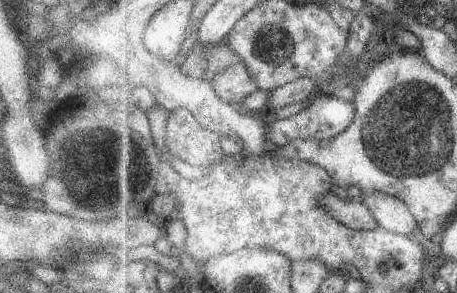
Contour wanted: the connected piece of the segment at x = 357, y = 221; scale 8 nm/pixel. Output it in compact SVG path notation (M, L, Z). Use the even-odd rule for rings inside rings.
M328 192L322 196L322 202L326 202L326 210L337 218L342 224L356 230L374 230L380 226L380 222L374 218L372 210L363 204L363 201L354 202L346 200L334 192Z

